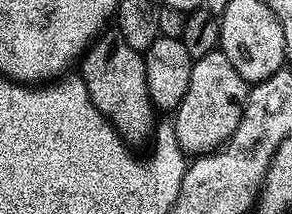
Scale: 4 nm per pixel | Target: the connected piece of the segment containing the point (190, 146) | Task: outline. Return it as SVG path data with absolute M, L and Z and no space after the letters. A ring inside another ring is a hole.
M220 49L204 53L204 57L195 59L192 77L188 81L188 93L184 93L184 101L180 101L172 115L174 132L182 150L197 157L226 143L232 137L236 125L240 125L242 106L246 103L247 94L246 79L236 73L236 65L232 65L232 61L228 61L228 57Z

